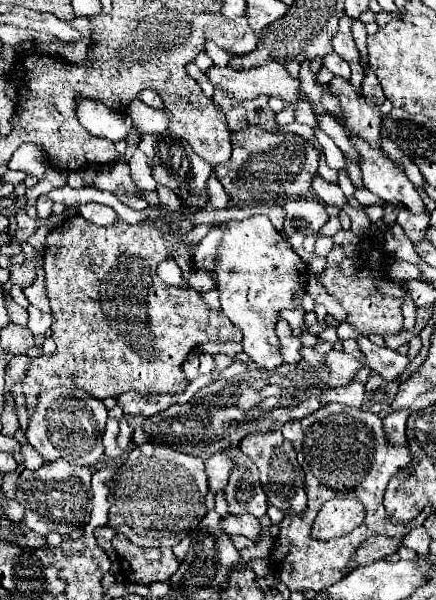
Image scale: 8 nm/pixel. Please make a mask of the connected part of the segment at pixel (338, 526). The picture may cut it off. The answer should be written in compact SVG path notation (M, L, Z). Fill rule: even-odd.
M332 498L324 502L312 528L312 536L318 540L328 540L334 536L344 536L352 532L364 520L364 506L360 500Z

